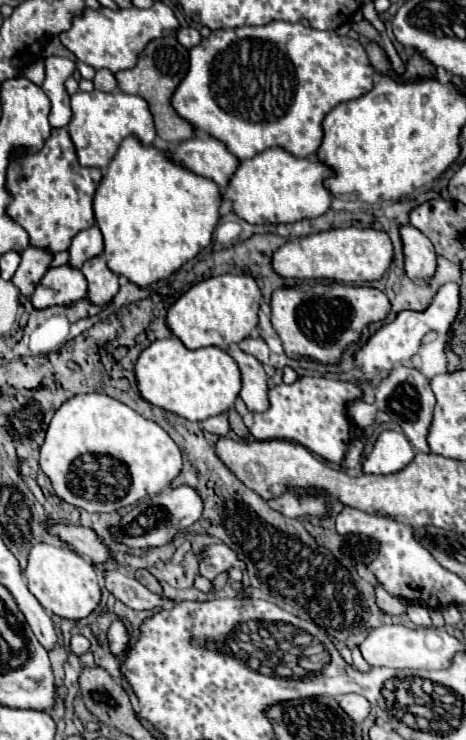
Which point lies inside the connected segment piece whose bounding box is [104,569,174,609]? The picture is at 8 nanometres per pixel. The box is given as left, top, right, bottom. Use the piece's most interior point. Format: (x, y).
(121, 584)

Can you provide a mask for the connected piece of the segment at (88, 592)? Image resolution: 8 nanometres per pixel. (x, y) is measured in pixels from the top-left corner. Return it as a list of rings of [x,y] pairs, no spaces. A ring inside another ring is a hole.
[[[38,543],[32,547],[28,557],[28,589],[40,601],[40,605],[64,619],[84,619],[100,603],[100,585],[96,569],[90,561],[80,557],[68,547],[54,547],[48,543]]]

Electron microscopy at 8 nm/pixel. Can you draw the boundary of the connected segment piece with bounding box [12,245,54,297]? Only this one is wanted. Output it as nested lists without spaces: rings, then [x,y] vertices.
[[[32,245],[22,253],[22,263],[12,279],[12,283],[20,289],[22,295],[30,297],[34,293],[38,281],[48,271],[52,259],[54,259],[54,255],[48,249],[38,249]]]

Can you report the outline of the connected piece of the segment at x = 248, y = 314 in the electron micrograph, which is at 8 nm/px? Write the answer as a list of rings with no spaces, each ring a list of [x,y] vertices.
[[[216,275],[192,285],[180,299],[176,299],[166,313],[166,327],[188,349],[216,345],[226,349],[230,343],[240,343],[258,325],[262,293],[250,275]]]

